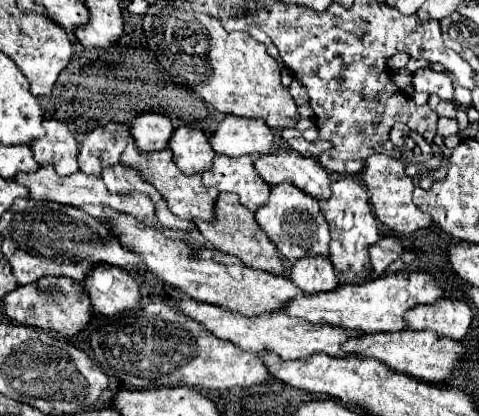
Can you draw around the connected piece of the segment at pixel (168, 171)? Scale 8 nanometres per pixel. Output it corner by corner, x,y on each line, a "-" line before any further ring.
129,137
127,139
127,147
123,151
123,157
121,157
121,165
131,165
141,177
145,177
149,183
153,183
153,187
165,197
171,213
175,213
177,217
181,217
181,219
199,217
199,219
211,221
213,203
215,203
219,191
211,189
211,187
205,187
199,173
183,175
173,163
171,149
163,149
163,151
157,151
157,153
139,153
139,149
135,147
135,139

